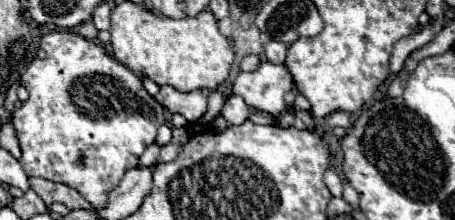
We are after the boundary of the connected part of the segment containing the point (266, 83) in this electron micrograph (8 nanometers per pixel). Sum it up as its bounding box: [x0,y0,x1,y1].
[233,62,293,116]

